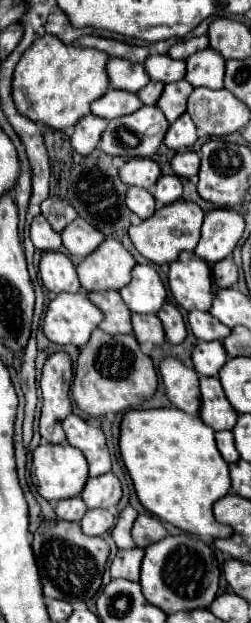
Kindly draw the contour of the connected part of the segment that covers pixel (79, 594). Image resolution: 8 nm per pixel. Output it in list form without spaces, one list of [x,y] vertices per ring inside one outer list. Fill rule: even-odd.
[[[42,521],[32,541],[34,559],[38,565],[42,591],[50,599],[62,599],[68,603],[84,603],[100,591],[102,573],[106,569],[108,545],[102,537],[88,537],[78,523],[70,521]]]

